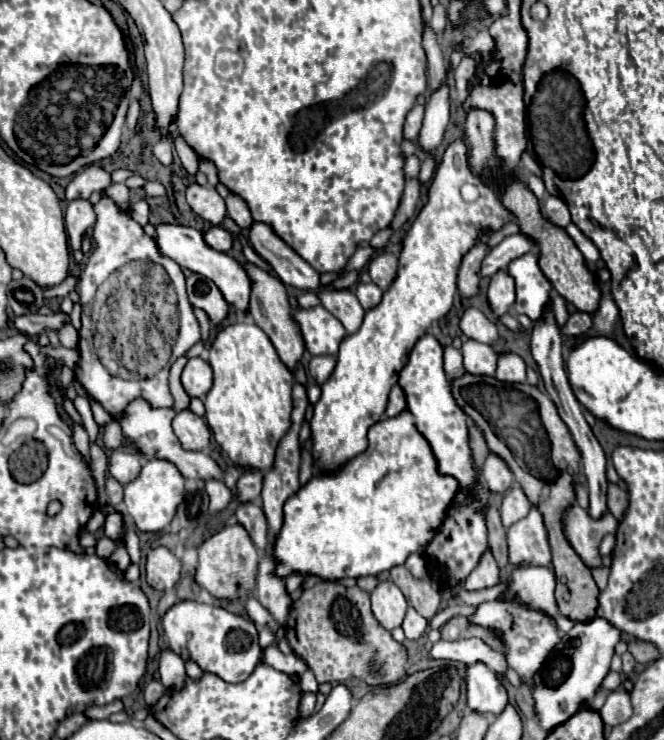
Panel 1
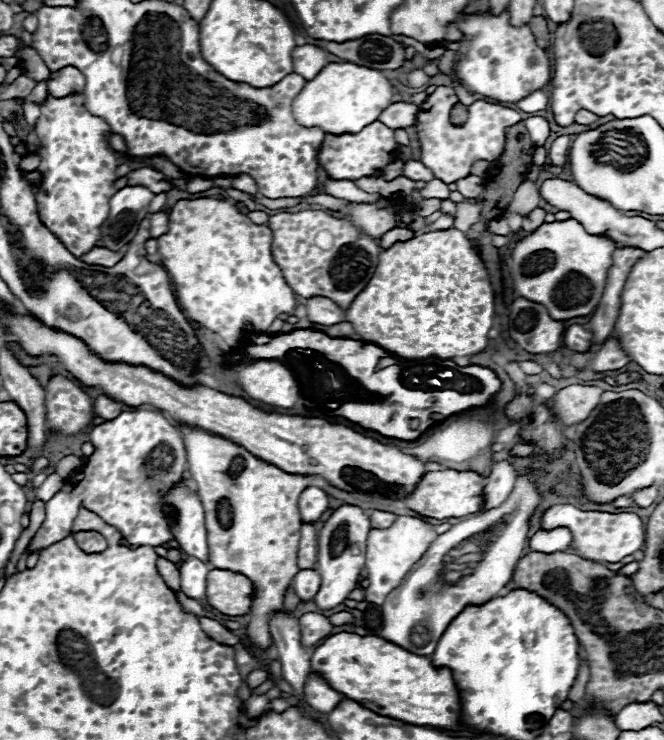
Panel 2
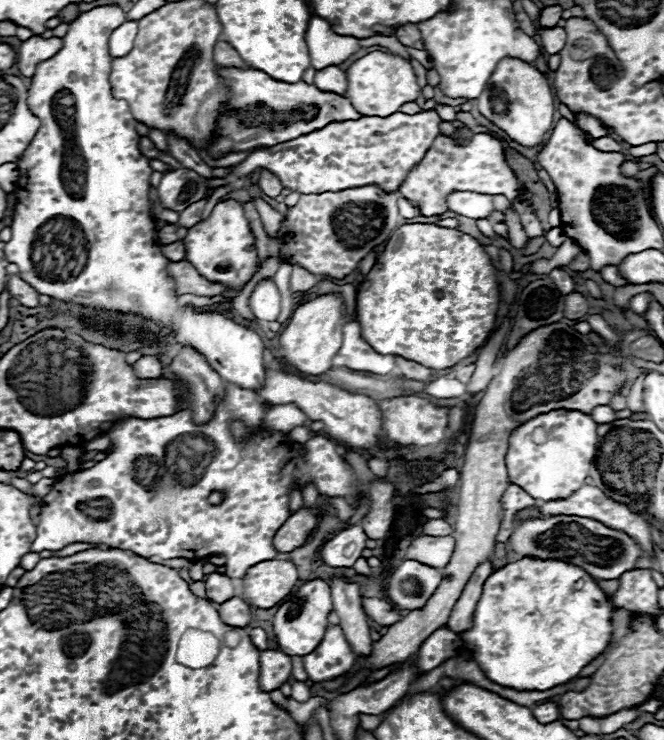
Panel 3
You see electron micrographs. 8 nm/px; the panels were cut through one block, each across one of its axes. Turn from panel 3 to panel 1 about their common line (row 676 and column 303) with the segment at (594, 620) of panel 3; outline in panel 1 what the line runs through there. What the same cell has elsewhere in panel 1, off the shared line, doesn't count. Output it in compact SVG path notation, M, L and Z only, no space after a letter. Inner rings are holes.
M402 410L396 418L376 422L368 432L368 450L348 460L344 468L334 474L314 476L284 504L284 526L274 544L276 576L286 578L292 572L304 576L316 574L324 580L376 576L384 570L406 562L408 554L424 552L428 542L436 536L444 514L456 496L460 484L452 476L442 476L436 466L436 456L428 440L416 430L412 414Z

